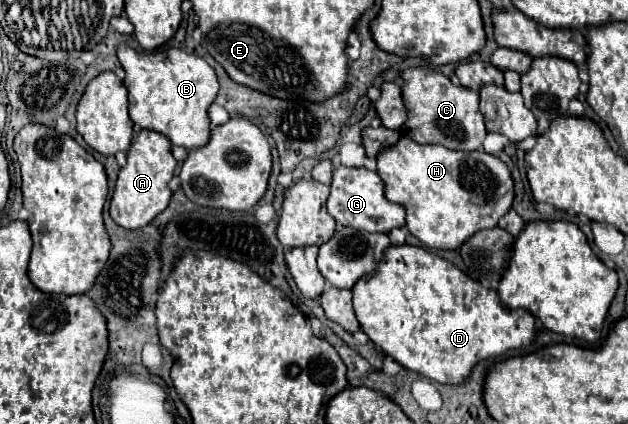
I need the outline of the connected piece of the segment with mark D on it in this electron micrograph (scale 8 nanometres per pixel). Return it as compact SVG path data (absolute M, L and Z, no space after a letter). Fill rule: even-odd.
M389 246L375 274L353 288L361 330L395 362L439 384L459 386L487 358L523 350L537 338L537 318L505 306L499 294L481 286L449 260L419 246Z

